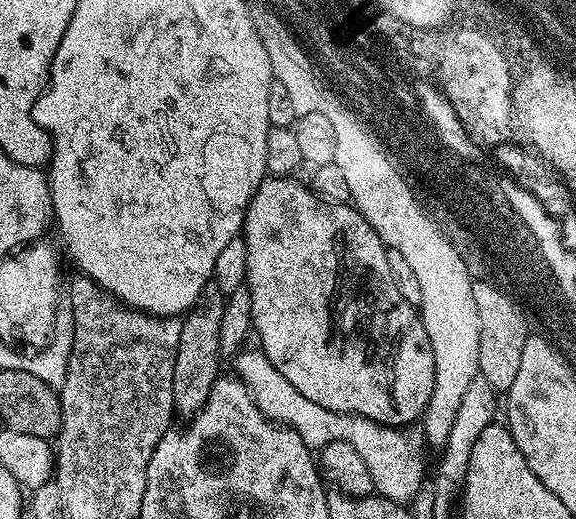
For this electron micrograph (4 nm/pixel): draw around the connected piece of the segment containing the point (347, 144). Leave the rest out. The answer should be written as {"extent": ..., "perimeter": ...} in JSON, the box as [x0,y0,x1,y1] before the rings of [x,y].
{"extent":[268,38,480,449],"perimeter":[[[283,38],[277,43],[277,47],[272,45],[268,49],[273,80],[286,85],[295,106],[306,109],[323,109],[328,113],[329,118],[335,124],[336,133],[342,135],[342,149],[338,153],[340,158],[338,169],[345,167],[346,185],[351,186],[351,202],[356,210],[362,213],[362,217],[366,217],[366,221],[370,221],[370,225],[378,233],[378,237],[384,242],[385,247],[398,249],[398,253],[402,253],[402,257],[406,257],[410,269],[414,269],[414,273],[418,277],[418,286],[422,289],[422,301],[418,310],[426,329],[426,337],[430,337],[430,345],[434,349],[433,393],[422,416],[422,430],[429,448],[443,449],[448,444],[450,428],[454,426],[454,417],[458,417],[458,405],[462,402],[462,395],[466,393],[470,381],[477,379],[480,373],[478,365],[478,305],[474,301],[472,292],[474,280],[470,273],[464,272],[460,267],[458,249],[455,248],[455,245],[441,232],[431,231],[427,219],[417,213],[417,209],[411,202],[410,193],[402,190],[396,180],[396,175],[390,173],[388,162],[379,156],[379,151],[374,150],[374,144],[367,141],[367,136],[359,132],[356,123],[340,107],[337,107],[336,102],[327,100],[325,96],[320,95],[300,51],[295,50],[293,44]]]}

